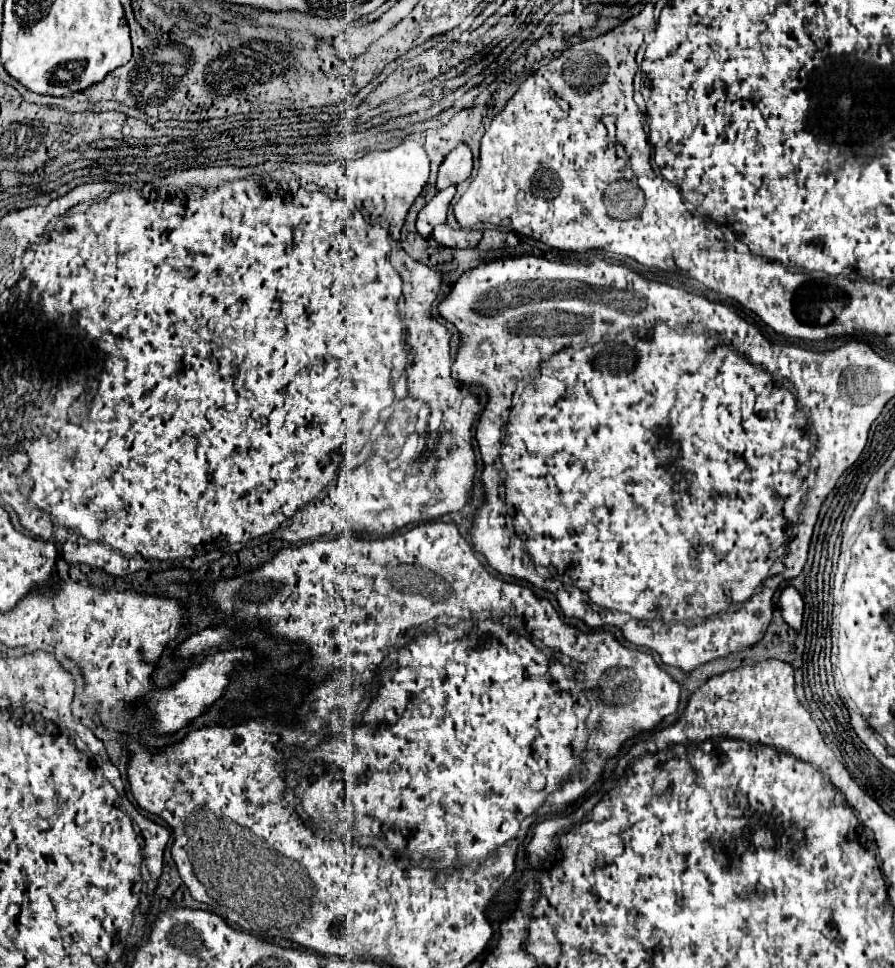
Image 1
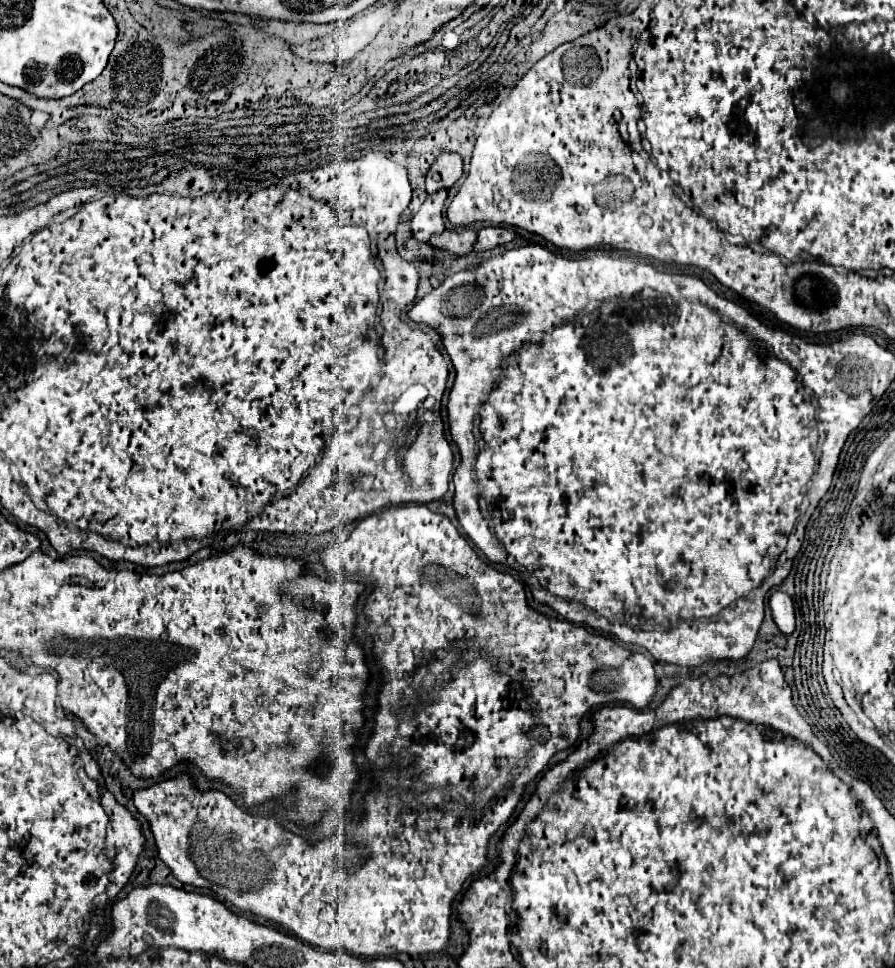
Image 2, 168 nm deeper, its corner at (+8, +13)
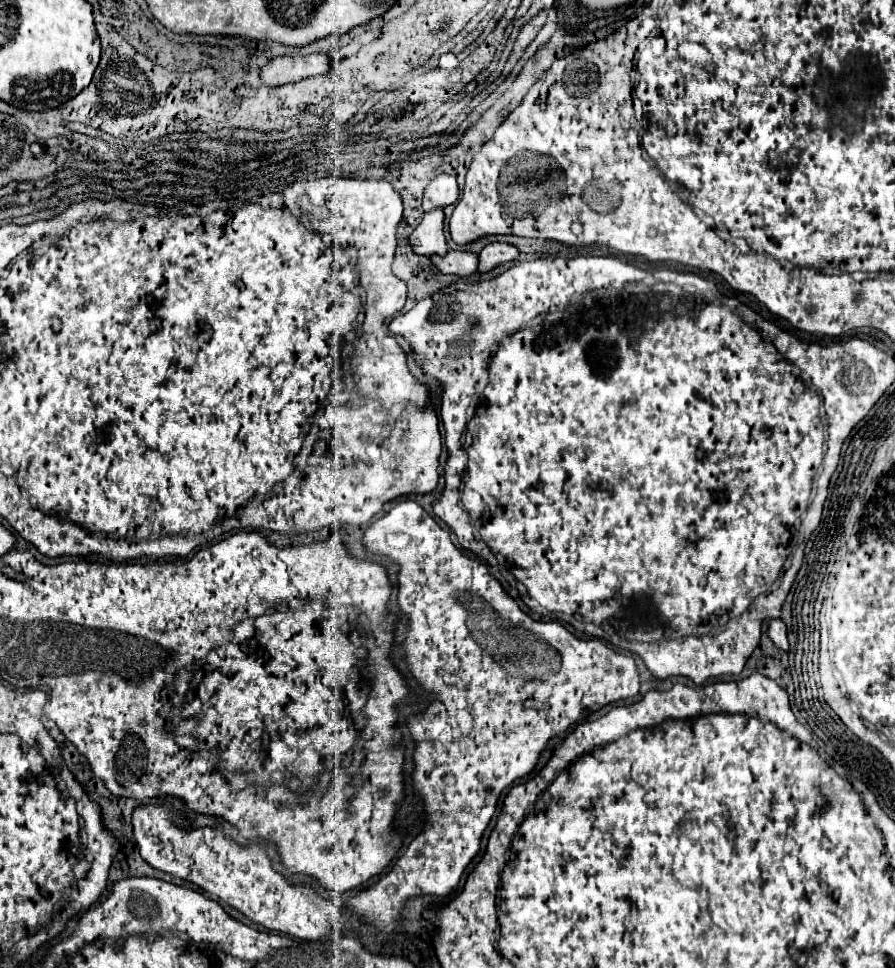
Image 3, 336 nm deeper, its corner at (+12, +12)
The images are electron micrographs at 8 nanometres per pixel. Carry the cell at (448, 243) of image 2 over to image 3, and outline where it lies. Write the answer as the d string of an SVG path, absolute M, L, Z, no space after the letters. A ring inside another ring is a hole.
M449 251L445 255L433 255L431 261L439 271L459 277L469 277L477 271L477 255L471 251Z

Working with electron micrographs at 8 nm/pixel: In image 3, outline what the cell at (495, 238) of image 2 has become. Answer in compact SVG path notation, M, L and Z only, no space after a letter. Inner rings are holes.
M505 241L487 243L483 247L483 251L479 253L479 271L481 273L489 271L499 263L507 263L507 261L513 261L517 257L519 257L519 249L511 243L505 243Z

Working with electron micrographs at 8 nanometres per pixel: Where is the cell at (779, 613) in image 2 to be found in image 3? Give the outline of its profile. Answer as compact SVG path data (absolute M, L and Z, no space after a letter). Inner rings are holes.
M771 619L769 621L769 637L771 637L771 641L779 647L779 649L783 649L783 651L787 651L787 627L785 627L785 623L783 623L783 619Z

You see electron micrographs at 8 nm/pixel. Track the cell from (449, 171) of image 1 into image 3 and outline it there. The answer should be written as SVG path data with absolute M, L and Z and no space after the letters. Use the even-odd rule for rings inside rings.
M441 173L435 179L431 179L431 183L425 187L423 209L429 211L433 207L451 205L457 201L457 197L459 197L459 189L457 189L455 177L449 173Z

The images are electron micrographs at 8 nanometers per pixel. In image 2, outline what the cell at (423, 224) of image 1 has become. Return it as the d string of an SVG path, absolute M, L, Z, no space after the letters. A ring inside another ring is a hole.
M447 190L435 192L425 200L421 210L413 216L411 230L413 230L413 236L417 240L429 242L431 236L437 236L445 230L445 224L443 224L443 204L445 204L445 200L447 200Z

